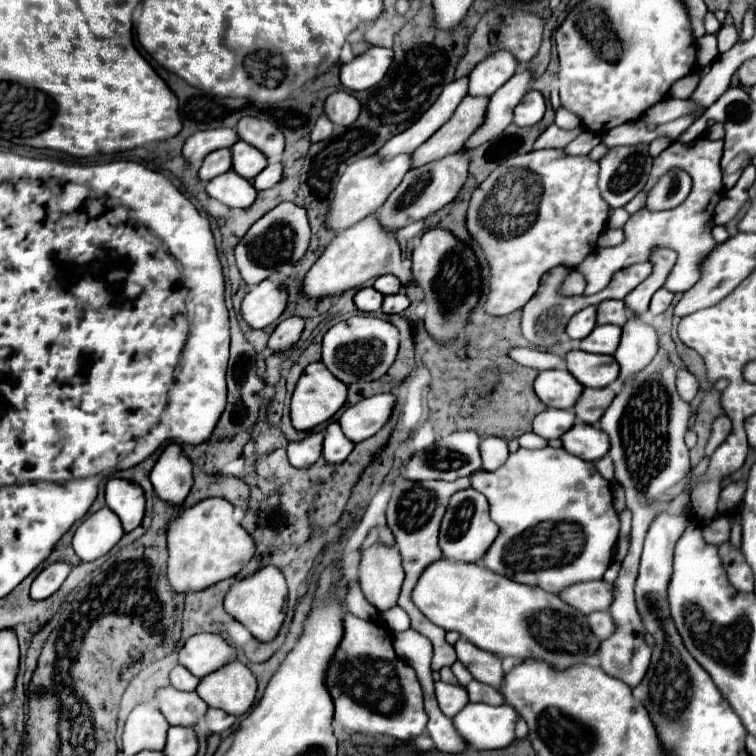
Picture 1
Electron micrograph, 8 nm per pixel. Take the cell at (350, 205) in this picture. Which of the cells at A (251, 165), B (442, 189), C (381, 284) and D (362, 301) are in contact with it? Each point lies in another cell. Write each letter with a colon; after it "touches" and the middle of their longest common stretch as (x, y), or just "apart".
A: apart
B: touches (393, 190)
C: apart
D: apart

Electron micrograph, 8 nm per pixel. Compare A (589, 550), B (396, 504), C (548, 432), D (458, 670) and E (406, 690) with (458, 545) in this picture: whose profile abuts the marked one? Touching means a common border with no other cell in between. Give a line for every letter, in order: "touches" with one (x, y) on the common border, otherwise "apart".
A: touches (490, 518)
B: touches (442, 519)
C: apart
D: apart
E: apart

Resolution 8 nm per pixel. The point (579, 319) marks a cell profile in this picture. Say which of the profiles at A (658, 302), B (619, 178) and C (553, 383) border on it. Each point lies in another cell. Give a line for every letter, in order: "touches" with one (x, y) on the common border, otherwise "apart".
A: apart
B: apart
C: apart

